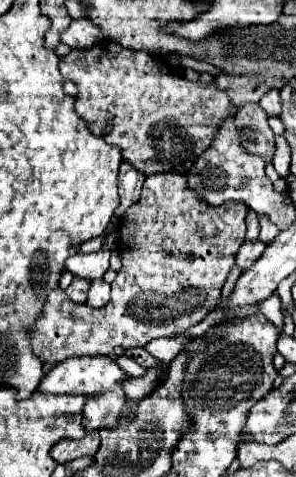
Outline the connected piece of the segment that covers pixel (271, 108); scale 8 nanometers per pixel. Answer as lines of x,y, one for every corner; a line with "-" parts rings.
278,89
266,91
266,95
260,99
260,105
268,115
280,115
280,91

